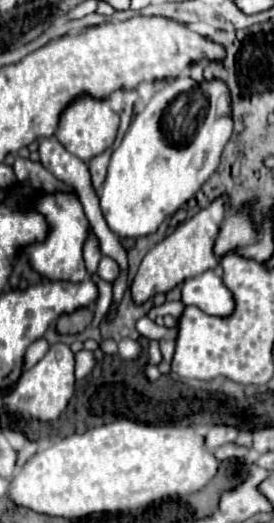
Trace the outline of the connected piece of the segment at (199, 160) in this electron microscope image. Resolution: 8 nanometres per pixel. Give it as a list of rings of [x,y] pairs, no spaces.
[[[214,79],[202,85],[188,81],[180,91],[174,83],[178,85],[178,81],[170,81],[166,93],[162,87],[154,93],[110,157],[108,175],[100,189],[100,209],[108,227],[122,239],[156,233],[166,217],[192,199],[216,171],[222,149],[232,135],[230,91],[222,81]]]

